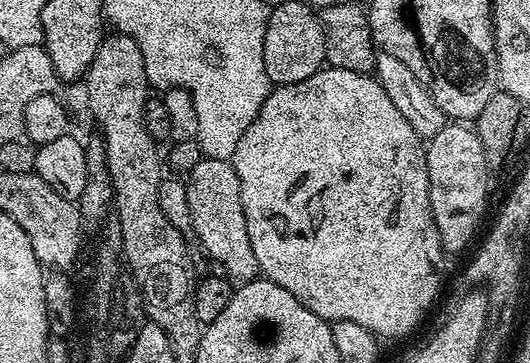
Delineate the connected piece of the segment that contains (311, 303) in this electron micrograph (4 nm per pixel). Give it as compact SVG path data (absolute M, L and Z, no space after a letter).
M324 66L307 81L282 83L270 90L267 101L263 101L261 111L247 125L239 145L232 157L232 165L239 177L239 189L243 197L243 213L247 217L247 237L251 237L251 249L255 253L257 270L264 278L283 285L291 297L295 297L311 313L330 324L339 321L355 321L363 325L372 335L385 339L401 339L409 335L421 323L421 318L433 307L437 294L441 291L441 278L445 275L447 252L441 244L439 229L431 213L429 196L429 166L425 160L426 144L422 136L411 129L407 117L395 109L391 97L383 85L372 74L355 73L351 69Z

